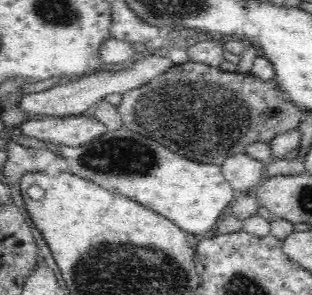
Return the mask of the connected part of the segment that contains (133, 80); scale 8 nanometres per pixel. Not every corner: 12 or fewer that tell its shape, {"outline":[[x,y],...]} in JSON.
{"outline":[[145,54],[21,95],[32,116],[80,116],[110,93],[146,85],[174,64]]}

